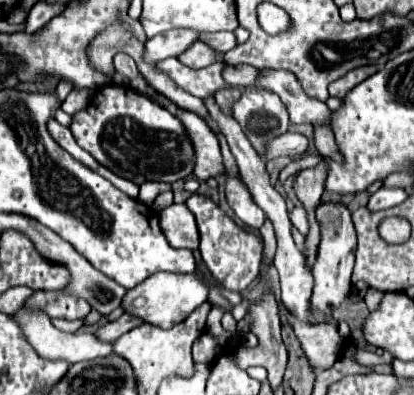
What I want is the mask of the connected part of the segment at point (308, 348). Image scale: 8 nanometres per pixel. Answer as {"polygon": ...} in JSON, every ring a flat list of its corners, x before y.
{"polygon":[[291,317,289,321,313,371,329,369,339,359,343,339,339,337,335,325,311,325,295,317]]}

